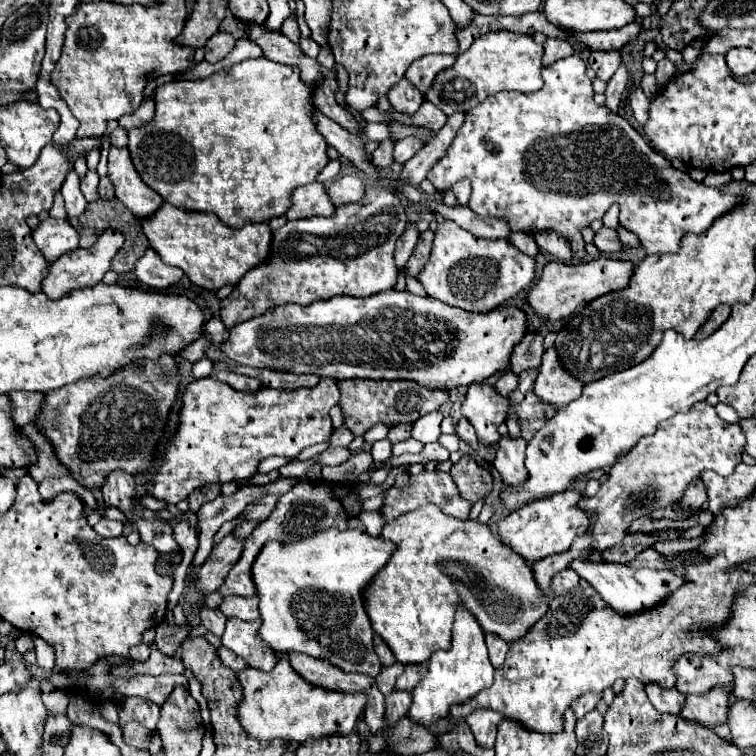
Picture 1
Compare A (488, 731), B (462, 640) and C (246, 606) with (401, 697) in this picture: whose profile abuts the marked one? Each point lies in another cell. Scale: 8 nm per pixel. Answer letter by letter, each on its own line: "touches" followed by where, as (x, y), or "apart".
A: apart
B: touches (410, 702)
C: apart

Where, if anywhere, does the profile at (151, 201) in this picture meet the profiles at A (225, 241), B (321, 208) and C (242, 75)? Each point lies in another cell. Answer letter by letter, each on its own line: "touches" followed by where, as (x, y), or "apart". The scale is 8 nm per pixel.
A: touches (152, 213)
B: apart
C: touches (140, 177)

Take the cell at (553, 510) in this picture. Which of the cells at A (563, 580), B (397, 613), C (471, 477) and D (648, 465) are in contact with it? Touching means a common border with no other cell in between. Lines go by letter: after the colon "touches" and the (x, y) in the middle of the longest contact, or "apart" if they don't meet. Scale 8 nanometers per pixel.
A: apart
B: touches (513, 550)
C: apart
D: touches (564, 551)

